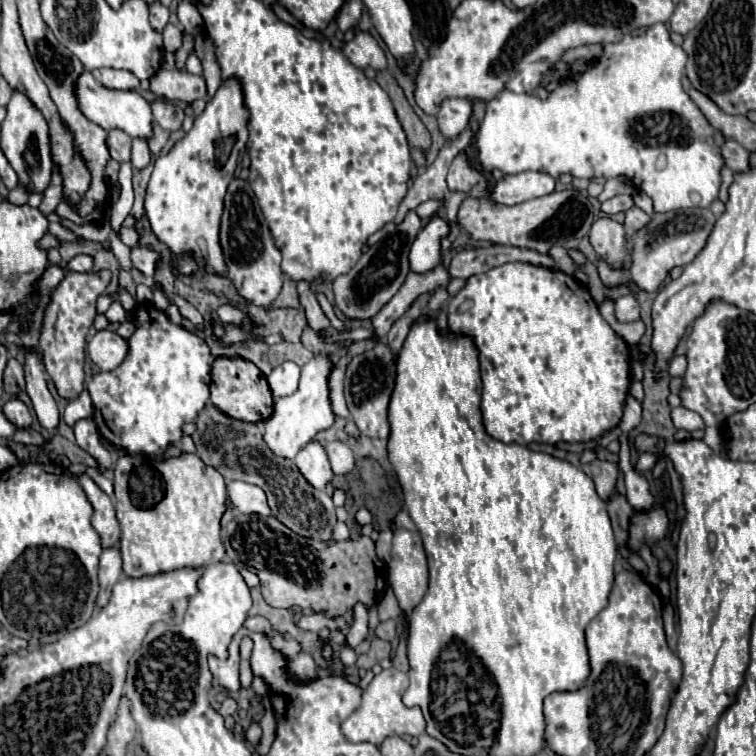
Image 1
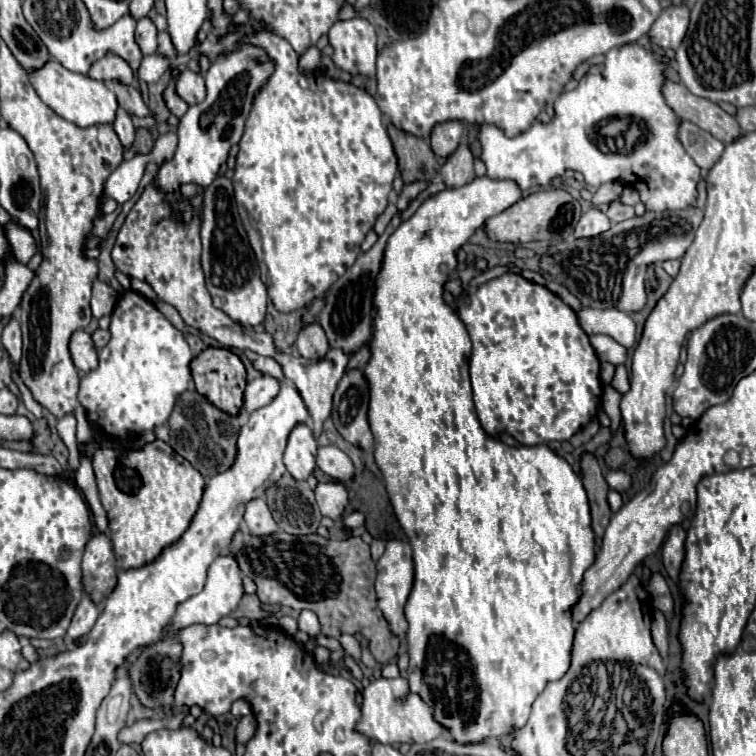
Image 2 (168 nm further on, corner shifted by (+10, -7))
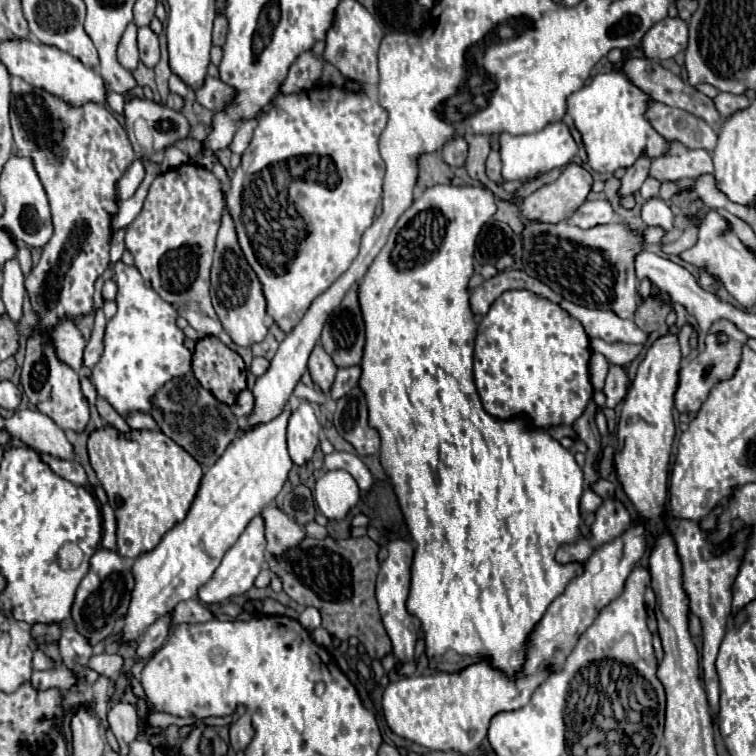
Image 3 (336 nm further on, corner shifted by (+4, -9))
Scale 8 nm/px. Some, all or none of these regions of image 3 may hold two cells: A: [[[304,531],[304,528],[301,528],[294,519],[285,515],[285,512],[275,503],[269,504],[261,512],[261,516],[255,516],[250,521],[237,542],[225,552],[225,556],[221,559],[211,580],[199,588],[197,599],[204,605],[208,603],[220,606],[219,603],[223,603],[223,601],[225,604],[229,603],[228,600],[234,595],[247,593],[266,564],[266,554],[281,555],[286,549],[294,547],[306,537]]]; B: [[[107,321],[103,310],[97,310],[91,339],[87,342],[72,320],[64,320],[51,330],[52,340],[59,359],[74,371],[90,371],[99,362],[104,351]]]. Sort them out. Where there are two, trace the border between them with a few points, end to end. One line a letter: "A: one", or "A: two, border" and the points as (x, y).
A: two, border (261, 515), (263, 538), (267, 552)
B: two, border (87, 342), (83, 349), (84, 368)

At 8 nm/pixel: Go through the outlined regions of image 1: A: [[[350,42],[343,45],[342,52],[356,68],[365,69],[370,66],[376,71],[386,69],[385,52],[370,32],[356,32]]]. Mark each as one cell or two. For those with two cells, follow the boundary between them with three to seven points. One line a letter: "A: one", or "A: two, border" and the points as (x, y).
A: one

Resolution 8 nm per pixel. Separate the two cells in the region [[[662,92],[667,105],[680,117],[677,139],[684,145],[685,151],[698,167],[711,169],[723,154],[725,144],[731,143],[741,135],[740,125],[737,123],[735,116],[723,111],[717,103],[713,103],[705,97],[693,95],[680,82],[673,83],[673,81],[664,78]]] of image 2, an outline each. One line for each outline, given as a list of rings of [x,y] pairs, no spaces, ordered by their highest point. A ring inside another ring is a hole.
[[[664,78],[662,92],[667,105],[680,119],[691,121],[722,143],[731,143],[741,135],[740,125],[735,116],[723,111],[717,103],[693,95],[682,83],[673,83]]]
[[[680,119],[677,139],[695,164],[703,169],[711,169],[725,149],[725,144],[711,133],[685,119]]]

